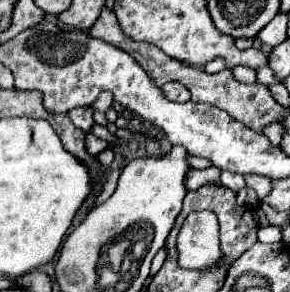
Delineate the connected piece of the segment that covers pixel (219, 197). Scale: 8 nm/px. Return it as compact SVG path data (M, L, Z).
M206 184L198 190L189 191L184 200L180 214L177 216L172 232L168 234L168 238L176 238L180 224L184 222L184 218L188 216L192 210L212 210L216 212L218 220L220 220L220 242L222 242L222 252L230 254L230 256L240 256L242 252L246 252L248 248L252 248L256 244L256 220L254 220L254 210L250 210L248 206L238 206L236 204L236 194L224 186L216 186L216 184Z

